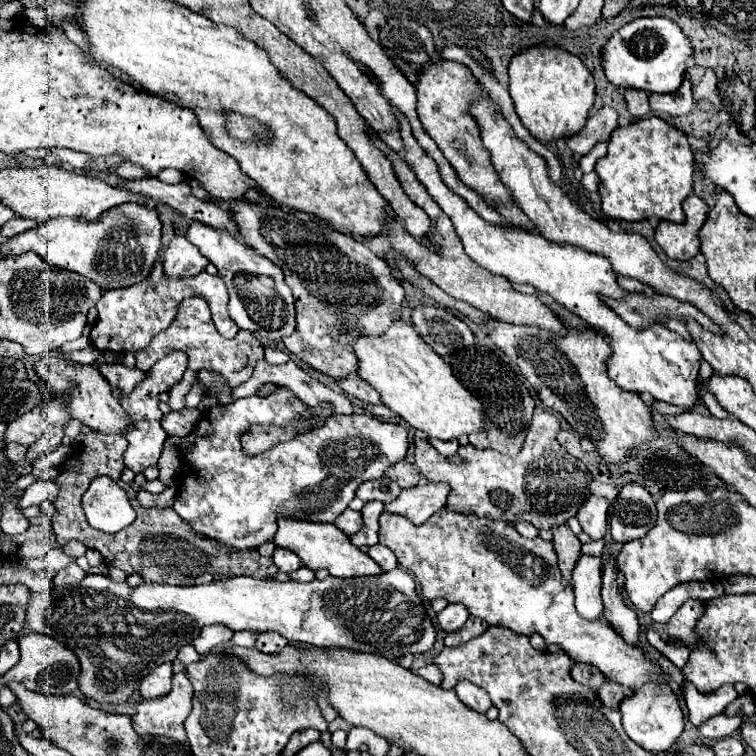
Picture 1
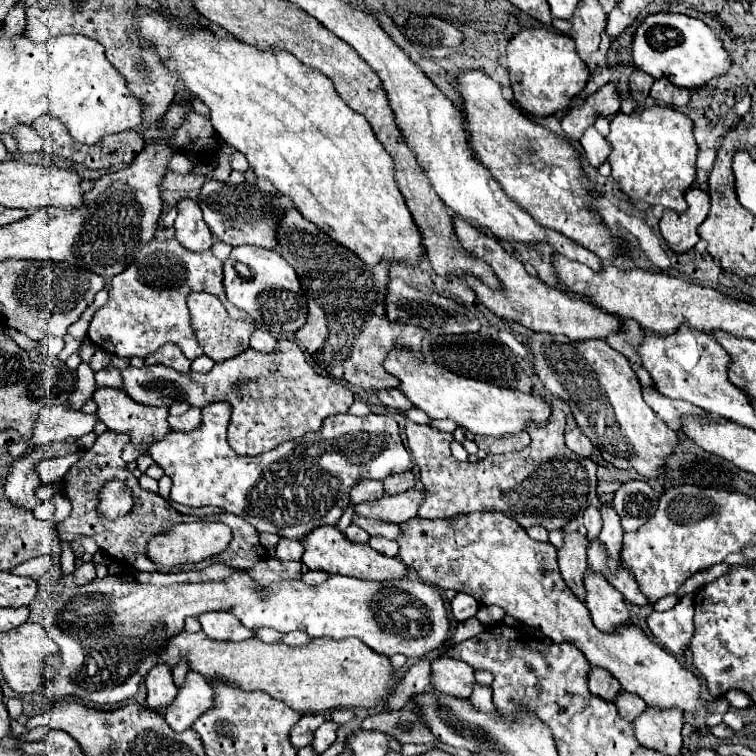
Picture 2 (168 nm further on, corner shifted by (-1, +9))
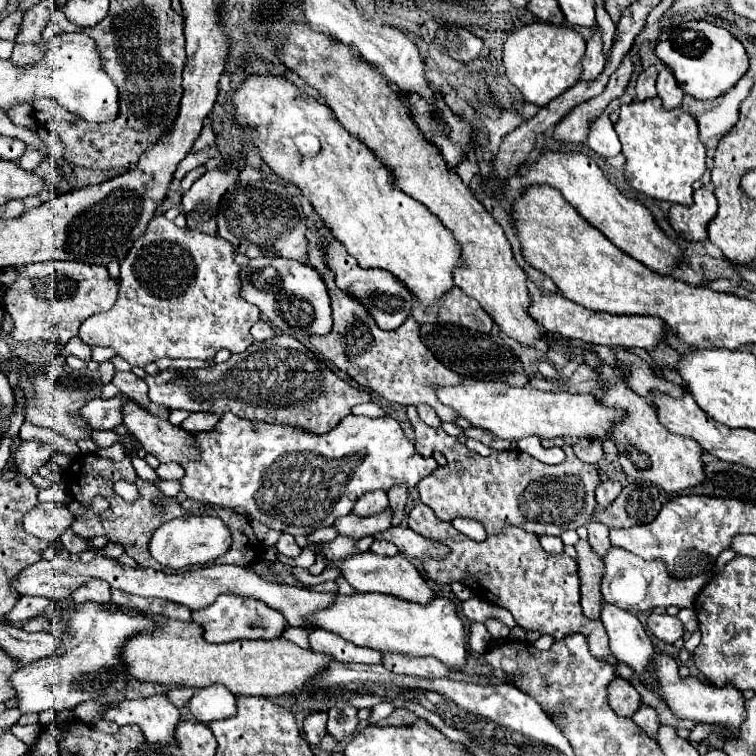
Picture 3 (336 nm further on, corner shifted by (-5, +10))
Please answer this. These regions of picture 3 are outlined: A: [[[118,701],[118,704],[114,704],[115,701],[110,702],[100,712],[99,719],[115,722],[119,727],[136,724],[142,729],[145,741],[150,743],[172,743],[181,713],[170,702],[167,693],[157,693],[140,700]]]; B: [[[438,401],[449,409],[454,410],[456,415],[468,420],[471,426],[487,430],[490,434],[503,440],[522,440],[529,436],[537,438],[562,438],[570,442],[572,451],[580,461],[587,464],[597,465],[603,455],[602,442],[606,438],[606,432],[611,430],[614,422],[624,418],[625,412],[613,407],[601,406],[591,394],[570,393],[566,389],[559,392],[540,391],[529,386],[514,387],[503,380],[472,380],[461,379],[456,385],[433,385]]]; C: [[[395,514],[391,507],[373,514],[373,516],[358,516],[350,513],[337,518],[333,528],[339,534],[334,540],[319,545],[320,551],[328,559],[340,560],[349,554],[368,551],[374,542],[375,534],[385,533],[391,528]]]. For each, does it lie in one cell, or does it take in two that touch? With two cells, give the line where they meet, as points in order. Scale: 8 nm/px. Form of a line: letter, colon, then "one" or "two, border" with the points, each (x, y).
A: one
B: two, border (599, 440), (592, 436), (582, 436), (570, 442)
C: two, border (339, 535), (357, 538), (364, 535), (372, 535), (374, 537)

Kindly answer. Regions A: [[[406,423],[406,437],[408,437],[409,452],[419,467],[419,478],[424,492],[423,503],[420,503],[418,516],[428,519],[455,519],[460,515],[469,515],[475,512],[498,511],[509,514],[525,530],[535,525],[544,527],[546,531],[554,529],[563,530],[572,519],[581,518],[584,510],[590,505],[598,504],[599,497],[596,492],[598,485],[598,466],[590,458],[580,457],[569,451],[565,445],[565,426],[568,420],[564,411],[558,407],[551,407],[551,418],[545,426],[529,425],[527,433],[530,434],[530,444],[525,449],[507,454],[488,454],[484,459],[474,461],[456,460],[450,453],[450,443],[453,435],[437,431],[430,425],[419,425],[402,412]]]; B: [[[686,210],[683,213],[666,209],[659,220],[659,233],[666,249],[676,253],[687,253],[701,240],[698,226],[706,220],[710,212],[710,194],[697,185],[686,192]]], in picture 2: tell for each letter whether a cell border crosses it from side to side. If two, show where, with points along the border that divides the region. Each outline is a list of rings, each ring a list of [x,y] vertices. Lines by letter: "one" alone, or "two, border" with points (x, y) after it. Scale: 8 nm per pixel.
A: one
B: one

